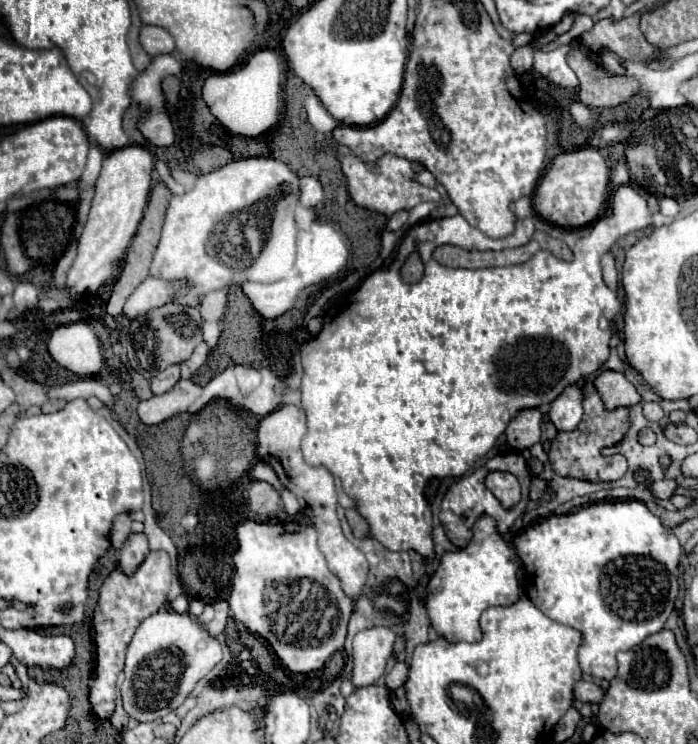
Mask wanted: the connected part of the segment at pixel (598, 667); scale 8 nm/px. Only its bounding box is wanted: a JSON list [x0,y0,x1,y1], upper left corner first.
[514,499,682,679]

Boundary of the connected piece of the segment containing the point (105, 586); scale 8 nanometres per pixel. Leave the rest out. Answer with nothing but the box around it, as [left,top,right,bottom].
[89,551,170,719]

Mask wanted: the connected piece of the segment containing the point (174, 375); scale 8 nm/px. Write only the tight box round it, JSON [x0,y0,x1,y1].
[152,365,180,395]

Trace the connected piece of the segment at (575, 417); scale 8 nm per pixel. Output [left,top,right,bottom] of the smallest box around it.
[550,385,582,431]

